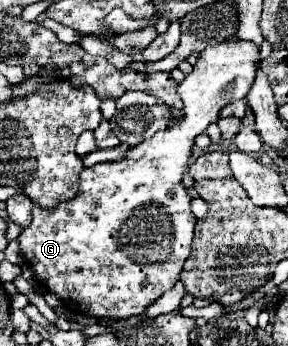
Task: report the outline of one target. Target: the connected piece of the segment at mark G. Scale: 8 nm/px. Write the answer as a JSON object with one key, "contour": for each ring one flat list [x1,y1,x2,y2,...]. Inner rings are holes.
{"contour":[[228,41,206,47,200,53,192,73,188,73,186,79,178,85,178,93,184,101,184,117,180,121,172,123,168,129,158,131,152,139,132,147,122,161,86,167,80,173,80,189,74,199,62,201,54,209,44,209,34,203,32,223,22,229,16,241,20,243,20,251,32,267,36,281,42,281,48,293,58,295,66,309,96,319,126,319,144,313,150,303,174,287,182,265,190,255,190,243,196,225,196,217,190,211,190,197,182,187,182,175,188,165,194,137,218,119,218,113,224,105,246,97,250,85,254,83,258,61,260,49,252,45,252,41]]}

